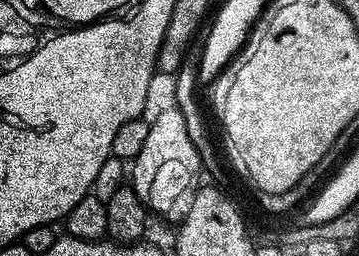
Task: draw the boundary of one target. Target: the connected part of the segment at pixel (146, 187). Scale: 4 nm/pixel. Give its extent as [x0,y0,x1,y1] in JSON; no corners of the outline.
[132,107,204,223]

